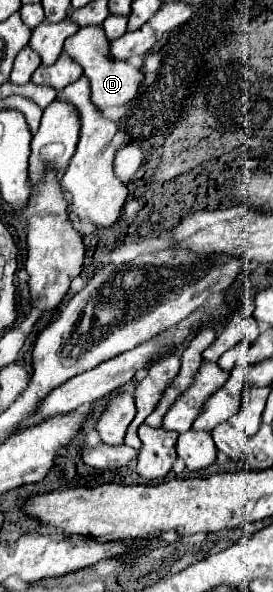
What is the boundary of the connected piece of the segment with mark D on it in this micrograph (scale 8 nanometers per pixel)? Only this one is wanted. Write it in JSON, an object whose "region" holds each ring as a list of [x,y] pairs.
{"region":[[[102,25],[80,27],[78,33],[68,37],[64,51],[84,67],[84,75],[88,75],[90,87],[92,87],[92,101],[94,101],[94,105],[98,105],[98,109],[126,105],[136,97],[140,83],[144,81],[144,73],[142,73],[142,69],[130,65],[128,61],[118,61],[110,55],[110,41],[108,41]]]}

